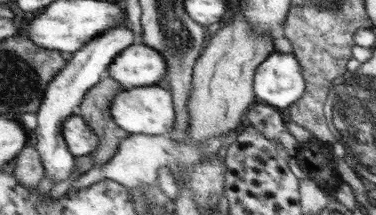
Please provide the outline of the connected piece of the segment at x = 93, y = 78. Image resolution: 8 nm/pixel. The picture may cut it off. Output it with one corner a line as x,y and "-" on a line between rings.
129,21
123,23
123,25
117,25
115,29
111,29
111,32
105,33
98,40
93,40
91,44
85,45
78,53
74,53
74,57
68,62
68,66
50,85
46,102
37,114
38,128
35,131
38,138
37,148
39,148
43,162
45,162
45,168
47,168
47,178
53,180
51,184
65,182
75,172
76,156
67,145
65,136
67,120
70,120
75,114
81,113
83,102
86,101
90,91
109,76
110,68
118,60
119,55
137,42
137,34
133,32

